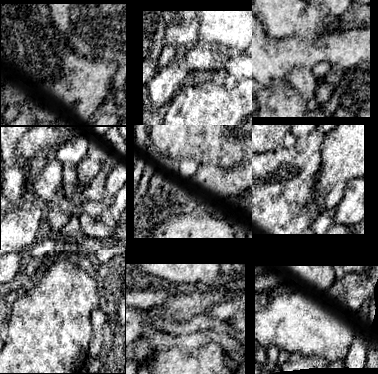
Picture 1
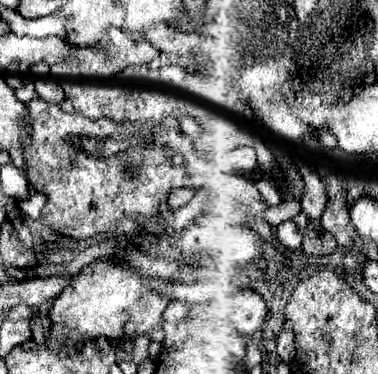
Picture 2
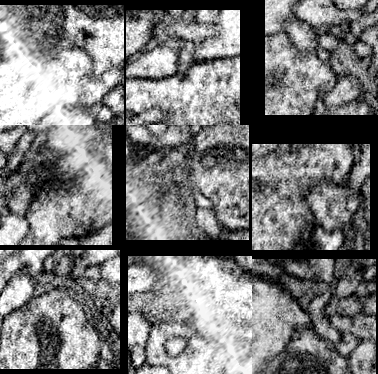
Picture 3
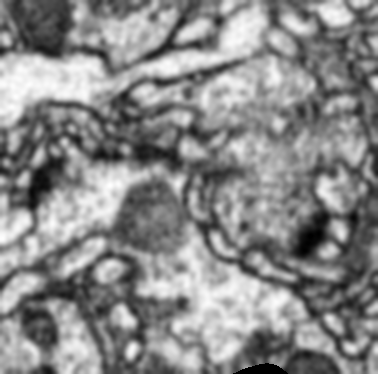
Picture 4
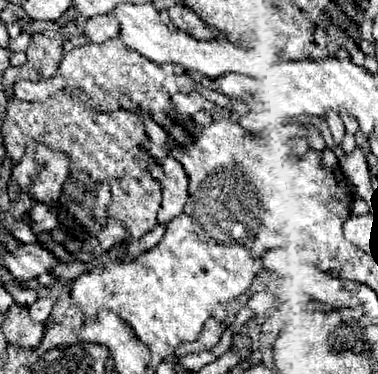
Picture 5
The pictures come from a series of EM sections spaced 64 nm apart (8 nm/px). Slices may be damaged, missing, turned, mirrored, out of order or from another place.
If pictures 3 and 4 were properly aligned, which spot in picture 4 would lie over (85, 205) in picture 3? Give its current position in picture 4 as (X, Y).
(91, 203)

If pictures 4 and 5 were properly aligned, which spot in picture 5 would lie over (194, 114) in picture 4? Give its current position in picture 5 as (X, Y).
(181, 103)

